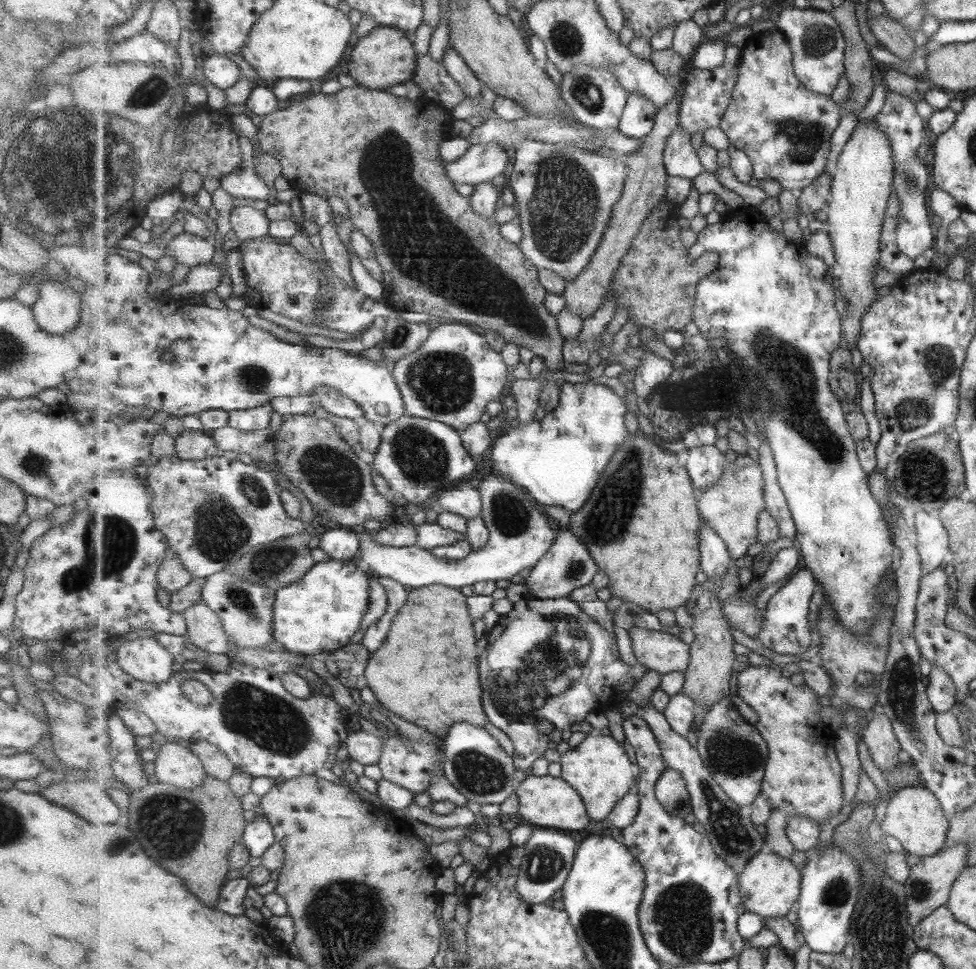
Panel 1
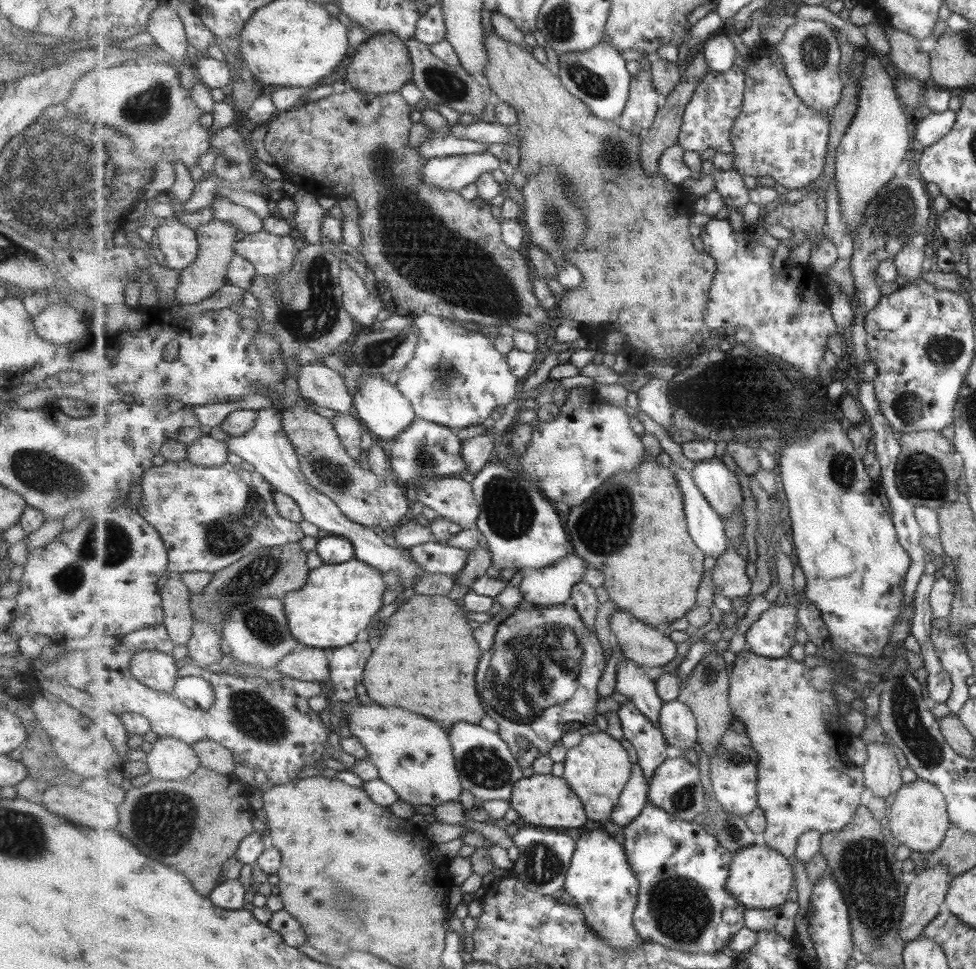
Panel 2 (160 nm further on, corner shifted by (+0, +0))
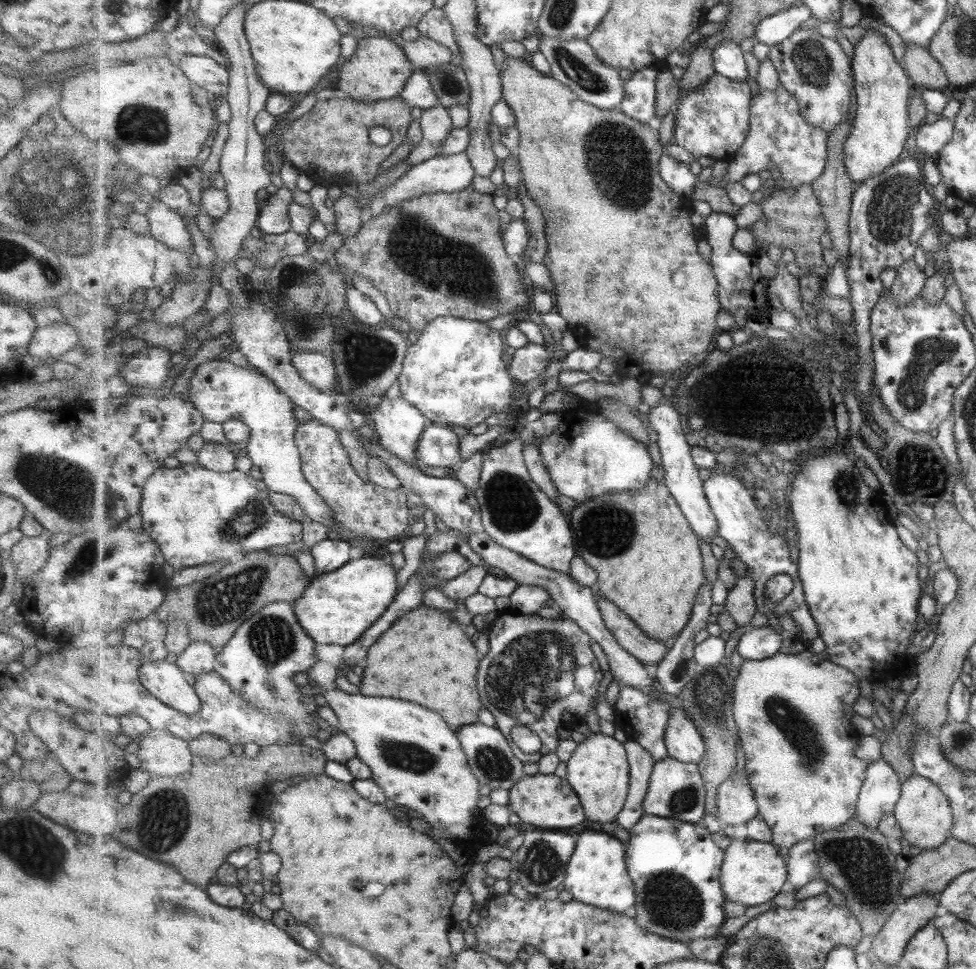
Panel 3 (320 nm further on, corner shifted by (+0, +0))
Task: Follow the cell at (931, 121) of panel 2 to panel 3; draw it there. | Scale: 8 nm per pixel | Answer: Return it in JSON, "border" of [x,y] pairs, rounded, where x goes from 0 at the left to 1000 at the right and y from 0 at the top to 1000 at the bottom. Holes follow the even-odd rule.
{"border":[[[966,122],[957,127],[947,127],[939,133],[939,151],[951,163],[960,159],[975,141],[975,126]]]}

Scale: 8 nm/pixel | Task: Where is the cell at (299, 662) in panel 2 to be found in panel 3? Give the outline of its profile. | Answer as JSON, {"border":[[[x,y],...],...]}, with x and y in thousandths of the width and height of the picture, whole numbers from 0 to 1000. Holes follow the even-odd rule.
{"border":[[[327,682],[319,692],[315,692],[319,704],[330,710],[330,717],[338,731],[346,741],[347,753],[360,761],[366,771],[367,781],[381,795],[381,804],[388,813],[392,814],[395,822],[405,830],[417,833],[429,840],[446,854],[457,859],[459,867],[476,881],[485,880],[485,876],[497,869],[494,862],[497,861],[497,846],[493,842],[493,808],[482,792],[477,774],[474,774],[473,764],[469,755],[464,755],[454,739],[448,735],[442,735],[435,729],[429,729],[425,724],[407,722],[407,720],[384,720],[380,717],[358,716],[345,711],[346,687],[337,683]]]}

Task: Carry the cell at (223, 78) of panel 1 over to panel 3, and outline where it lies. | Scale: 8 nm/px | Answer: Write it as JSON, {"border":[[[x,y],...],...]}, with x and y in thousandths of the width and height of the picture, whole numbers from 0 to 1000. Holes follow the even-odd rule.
{"border":[[[185,57],[180,60],[180,64],[198,88],[210,92],[219,101],[234,100],[235,70],[226,68],[214,58]]]}

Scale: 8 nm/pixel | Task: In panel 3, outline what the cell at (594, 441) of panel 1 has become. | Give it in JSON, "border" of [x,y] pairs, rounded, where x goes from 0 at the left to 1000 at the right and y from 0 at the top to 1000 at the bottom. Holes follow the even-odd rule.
{"border":[[[597,414],[584,425],[565,450],[554,451],[553,465],[574,510],[580,516],[601,518],[610,512],[655,506],[669,493],[669,473],[665,462],[638,446],[619,429],[614,416]]]}

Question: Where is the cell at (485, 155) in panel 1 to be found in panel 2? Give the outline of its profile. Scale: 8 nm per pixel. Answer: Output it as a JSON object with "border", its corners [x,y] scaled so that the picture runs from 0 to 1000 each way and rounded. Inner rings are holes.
{"border":[[[503,157],[441,163],[433,174],[433,187],[453,196],[471,197],[513,170]]]}

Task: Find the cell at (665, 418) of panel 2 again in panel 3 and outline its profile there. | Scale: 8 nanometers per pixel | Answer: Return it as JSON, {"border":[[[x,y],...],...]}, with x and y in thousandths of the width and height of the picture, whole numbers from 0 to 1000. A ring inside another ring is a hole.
{"border":[[[681,411],[673,420],[666,422],[665,434],[673,446],[673,458],[677,464],[678,482],[680,485],[680,501],[685,503],[688,510],[695,516],[698,527],[703,531],[716,557],[722,557],[728,561],[731,552],[736,552],[737,539],[731,529],[726,515],[723,511],[721,496],[716,491],[716,482],[710,473],[711,460],[706,458],[704,447],[699,439],[698,426],[688,419],[688,415],[681,415]]]}

